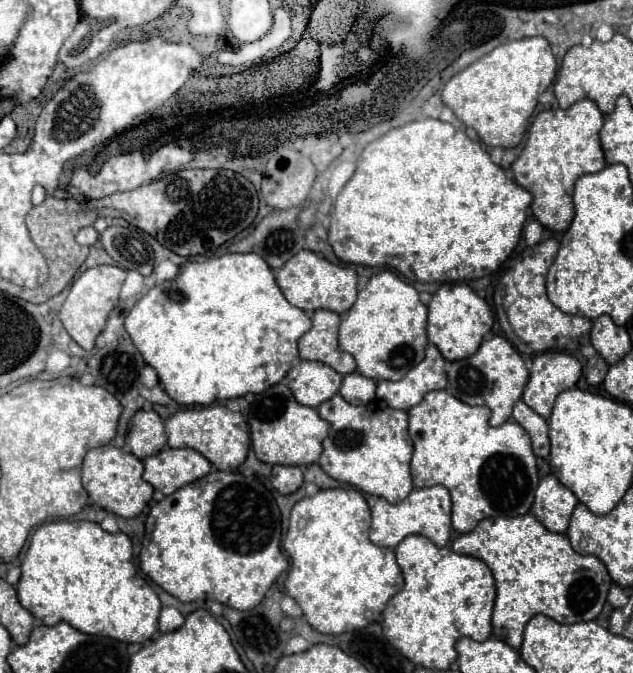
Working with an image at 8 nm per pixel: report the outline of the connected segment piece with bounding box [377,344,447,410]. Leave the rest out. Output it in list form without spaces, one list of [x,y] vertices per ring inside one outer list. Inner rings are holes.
[[[427,346],[427,356],[409,374],[397,382],[383,380],[377,384],[377,398],[387,402],[391,408],[409,410],[419,404],[427,392],[443,390],[447,384],[445,358],[437,346]]]

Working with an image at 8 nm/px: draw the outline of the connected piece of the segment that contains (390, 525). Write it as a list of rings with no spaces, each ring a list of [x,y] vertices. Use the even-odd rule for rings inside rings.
[[[445,486],[415,488],[403,502],[397,504],[389,504],[385,498],[379,498],[371,512],[373,524],[369,538],[373,544],[383,548],[395,548],[409,534],[423,534],[437,546],[445,546],[451,538],[451,496]]]

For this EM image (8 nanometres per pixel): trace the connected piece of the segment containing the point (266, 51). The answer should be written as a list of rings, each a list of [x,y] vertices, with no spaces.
[[[277,8],[273,14],[275,24],[267,36],[241,46],[239,52],[235,50],[219,52],[219,62],[249,68],[275,58],[281,52],[283,42],[291,36],[291,18],[285,8]]]

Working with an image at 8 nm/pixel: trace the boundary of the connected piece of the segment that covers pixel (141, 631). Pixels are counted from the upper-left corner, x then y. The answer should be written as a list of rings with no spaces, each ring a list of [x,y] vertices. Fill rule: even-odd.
[[[87,520],[45,522],[33,532],[21,570],[21,582],[17,584],[19,602],[47,626],[65,620],[85,634],[141,644],[159,628],[159,596],[137,574],[133,546],[123,532],[111,534],[97,522]],[[105,596],[109,598],[107,604],[103,602]]]

